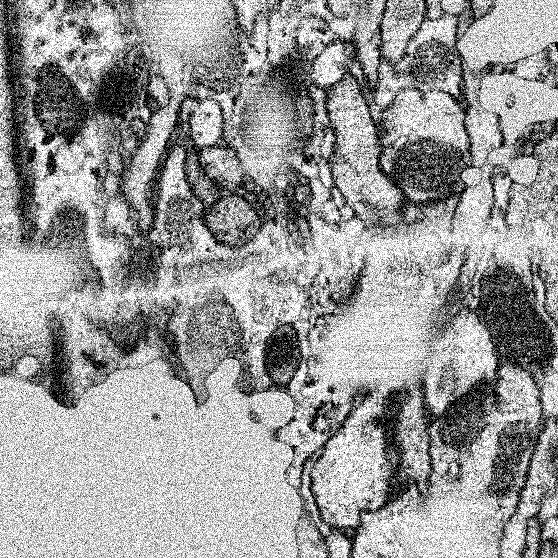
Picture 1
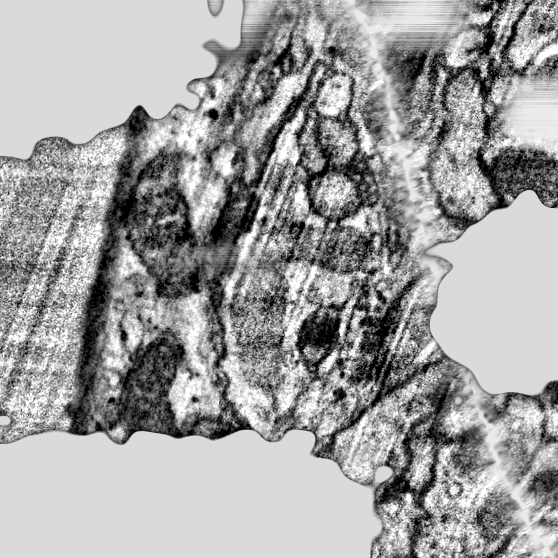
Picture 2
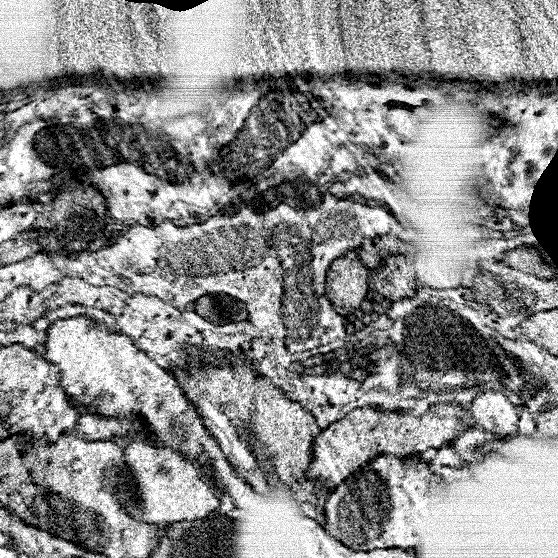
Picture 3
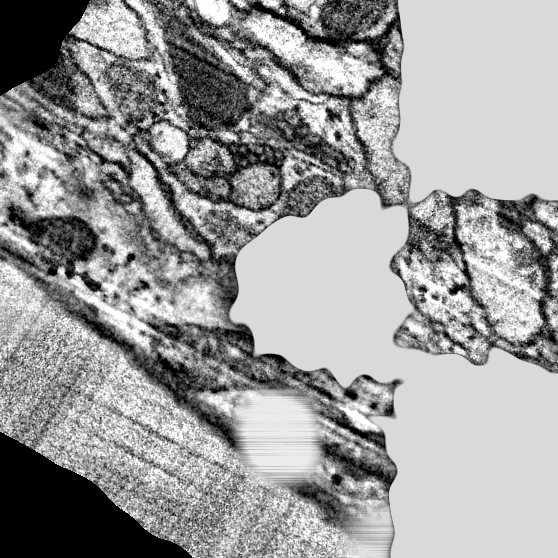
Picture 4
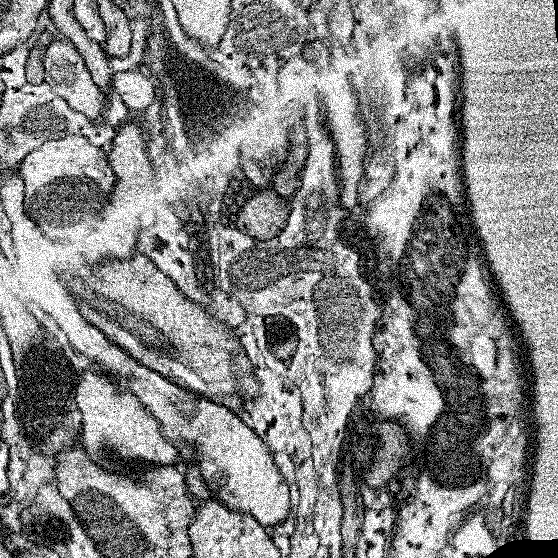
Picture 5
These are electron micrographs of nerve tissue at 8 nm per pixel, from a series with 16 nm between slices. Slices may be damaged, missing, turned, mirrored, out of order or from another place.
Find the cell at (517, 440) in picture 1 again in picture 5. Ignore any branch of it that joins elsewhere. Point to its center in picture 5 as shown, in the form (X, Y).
(139, 521)

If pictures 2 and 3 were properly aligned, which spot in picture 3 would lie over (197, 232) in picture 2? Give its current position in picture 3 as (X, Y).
(278, 162)

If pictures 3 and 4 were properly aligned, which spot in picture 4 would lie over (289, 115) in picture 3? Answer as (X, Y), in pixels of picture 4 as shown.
(184, 350)

